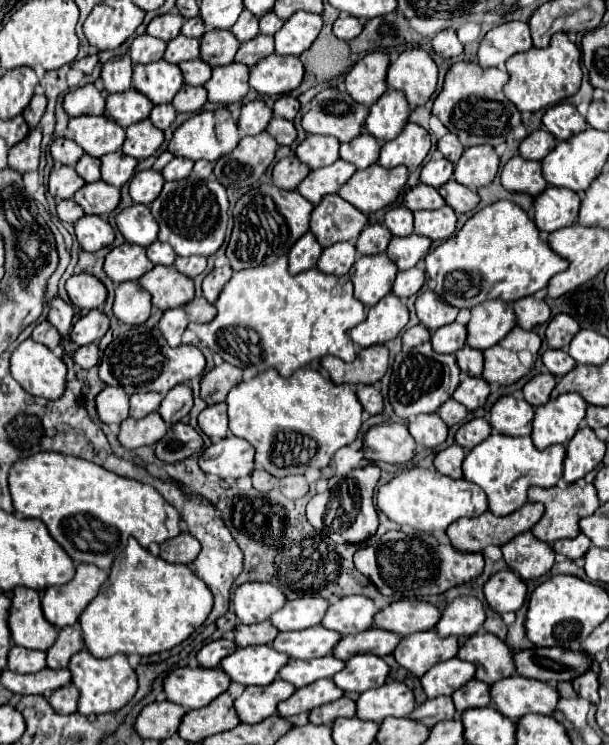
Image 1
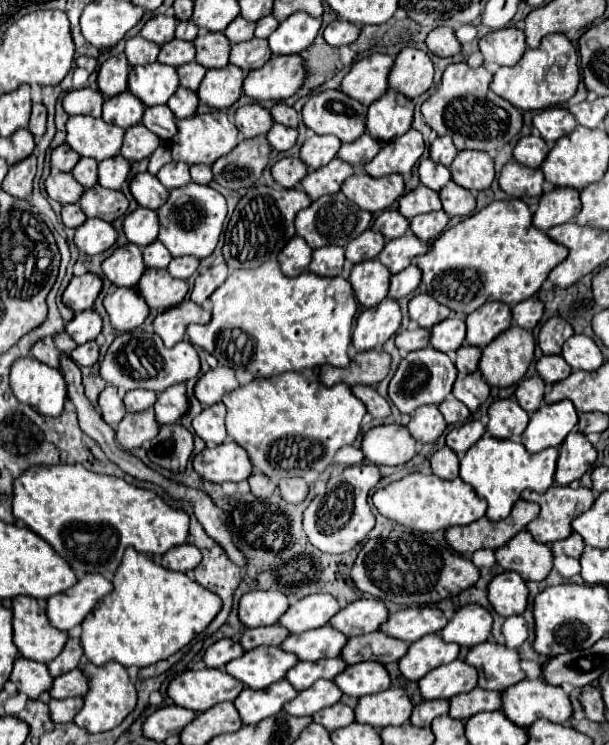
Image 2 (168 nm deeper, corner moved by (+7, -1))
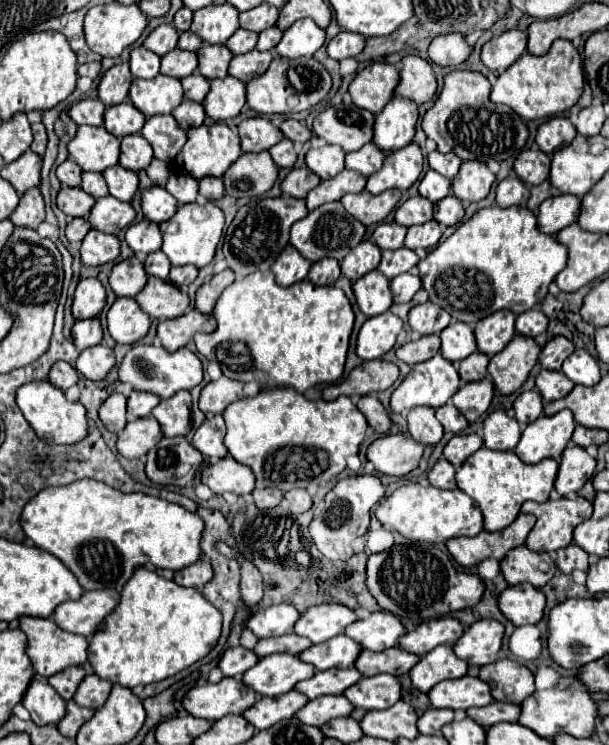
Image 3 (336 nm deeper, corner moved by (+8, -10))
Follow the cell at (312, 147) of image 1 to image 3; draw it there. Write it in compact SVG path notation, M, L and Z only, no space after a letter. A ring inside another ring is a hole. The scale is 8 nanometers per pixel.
M324 145L320 149L310 149L306 153L306 167L314 171L320 179L330 179L344 169L344 151L336 145Z

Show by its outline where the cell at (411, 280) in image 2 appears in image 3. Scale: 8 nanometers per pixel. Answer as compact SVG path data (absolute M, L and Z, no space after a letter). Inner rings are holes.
M408 271L404 275L398 275L390 281L390 291L394 303L410 303L414 293L422 287L422 281L416 271Z

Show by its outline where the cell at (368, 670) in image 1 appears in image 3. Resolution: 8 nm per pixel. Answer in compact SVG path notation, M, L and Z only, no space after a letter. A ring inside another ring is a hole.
M388 673L362 677L360 683L348 687L344 697L354 705L366 711L370 709L388 709L400 699L400 683Z

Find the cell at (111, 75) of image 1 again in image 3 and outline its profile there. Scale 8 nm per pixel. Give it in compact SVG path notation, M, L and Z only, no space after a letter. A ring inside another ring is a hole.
M126 63L110 67L100 77L100 83L98 83L98 97L100 97L100 101L106 107L122 103L128 97L130 83L132 83L132 75L130 75L130 67Z

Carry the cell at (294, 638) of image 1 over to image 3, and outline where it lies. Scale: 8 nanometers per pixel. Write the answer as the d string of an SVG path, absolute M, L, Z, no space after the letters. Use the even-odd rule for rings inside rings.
M336 635L336 637L328 639L326 643L308 647L298 657L304 663L310 663L316 669L324 671L324 669L332 669L332 667L336 667L336 669L352 667L356 657L360 655L360 651L362 651L362 647L356 645L356 641L348 639L346 635Z

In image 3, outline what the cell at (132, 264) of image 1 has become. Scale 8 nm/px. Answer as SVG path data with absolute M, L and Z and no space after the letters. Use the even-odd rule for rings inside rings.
M134 255L116 263L110 273L110 287L116 297L136 297L146 281L148 275L144 271L144 265Z

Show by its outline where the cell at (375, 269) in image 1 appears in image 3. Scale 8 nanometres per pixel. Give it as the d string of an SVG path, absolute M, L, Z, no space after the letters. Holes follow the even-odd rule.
M370 271L352 285L356 303L366 317L384 313L392 305L388 279L380 271Z

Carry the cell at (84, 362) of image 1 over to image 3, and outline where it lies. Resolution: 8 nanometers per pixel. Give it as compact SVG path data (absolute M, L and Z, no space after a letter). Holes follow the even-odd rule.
M94 345L80 353L76 361L76 369L92 381L100 381L114 367L114 351L106 345Z

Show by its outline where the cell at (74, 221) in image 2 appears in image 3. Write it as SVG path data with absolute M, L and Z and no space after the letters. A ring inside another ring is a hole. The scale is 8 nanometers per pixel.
M84 217L70 219L68 225L66 225L66 239L68 239L70 243L80 243L90 229L92 229L92 227L90 227L88 219L84 219Z

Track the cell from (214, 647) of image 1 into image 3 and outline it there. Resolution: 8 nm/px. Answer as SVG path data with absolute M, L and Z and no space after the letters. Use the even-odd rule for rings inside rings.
M228 647L218 663L218 669L224 673L224 677L240 677L256 663L258 663L258 657L252 651L244 647Z

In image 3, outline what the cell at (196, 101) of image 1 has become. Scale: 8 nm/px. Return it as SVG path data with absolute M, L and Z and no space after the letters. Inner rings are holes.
M184 99L178 107L176 107L176 111L172 113L174 115L174 119L178 121L178 125L182 127L182 129L190 129L190 127L198 127L198 125L202 125L202 121L204 121L204 107L200 105L200 103L196 103L196 101L188 101L188 99Z

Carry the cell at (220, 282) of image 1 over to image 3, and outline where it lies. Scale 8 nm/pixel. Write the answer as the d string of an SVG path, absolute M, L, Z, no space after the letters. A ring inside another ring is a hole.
M230 269L214 275L208 283L204 283L198 291L196 291L196 309L200 313L212 313L214 305L216 305L216 299L220 297L220 293L234 281L234 273Z

